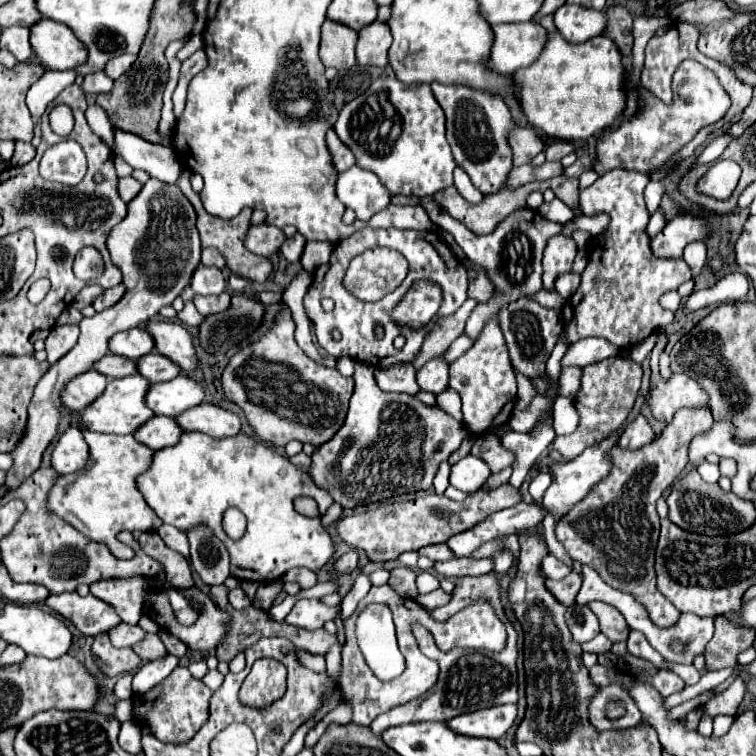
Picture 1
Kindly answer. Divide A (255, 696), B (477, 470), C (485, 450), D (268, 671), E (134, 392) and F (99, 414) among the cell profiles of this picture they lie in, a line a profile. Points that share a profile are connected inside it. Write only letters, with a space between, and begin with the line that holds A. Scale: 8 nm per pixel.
A D
B
C
E F

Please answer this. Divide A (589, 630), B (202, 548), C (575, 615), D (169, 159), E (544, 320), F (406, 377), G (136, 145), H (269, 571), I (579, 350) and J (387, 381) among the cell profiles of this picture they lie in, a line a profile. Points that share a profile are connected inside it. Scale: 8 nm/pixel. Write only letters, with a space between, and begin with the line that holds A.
A C
B
D G
E
F J
H
I

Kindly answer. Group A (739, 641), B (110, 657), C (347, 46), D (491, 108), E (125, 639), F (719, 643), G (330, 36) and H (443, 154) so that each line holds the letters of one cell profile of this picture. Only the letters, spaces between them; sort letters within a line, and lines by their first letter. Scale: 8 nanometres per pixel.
A F
B
C G
D
E
H

